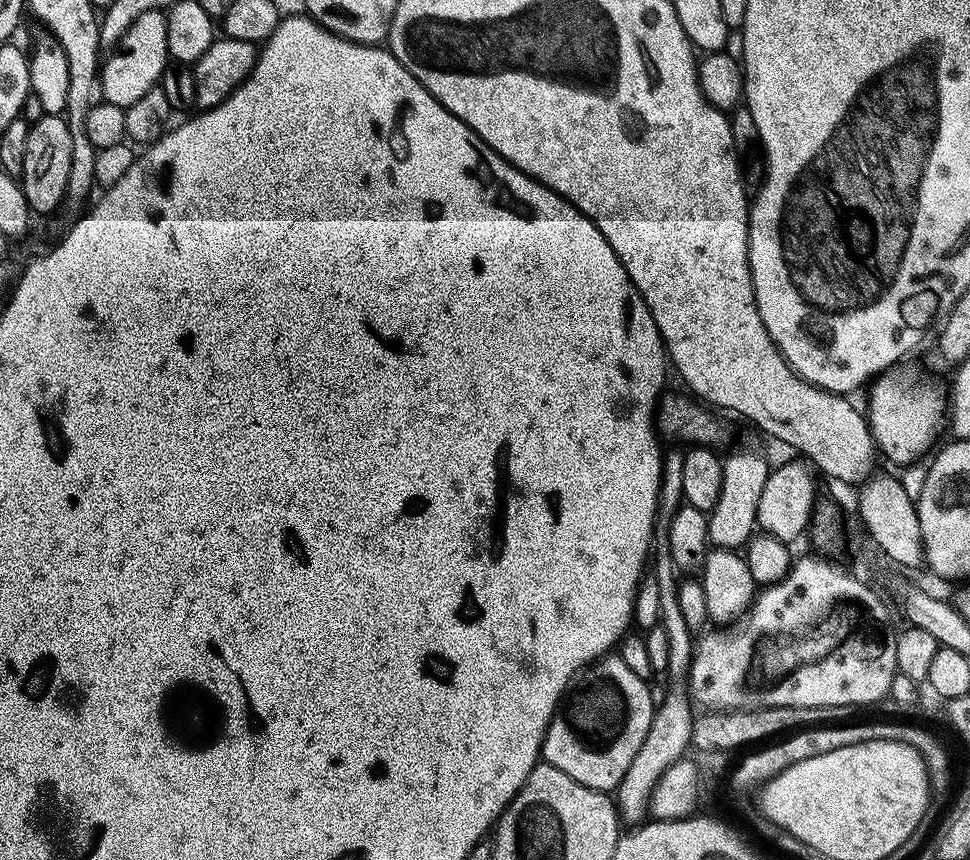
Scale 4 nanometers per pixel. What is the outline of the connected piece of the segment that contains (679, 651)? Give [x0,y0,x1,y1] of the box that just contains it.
[614,624,694,824]

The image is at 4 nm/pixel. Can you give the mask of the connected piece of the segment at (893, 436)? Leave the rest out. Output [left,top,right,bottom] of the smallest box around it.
[866,366,950,466]

